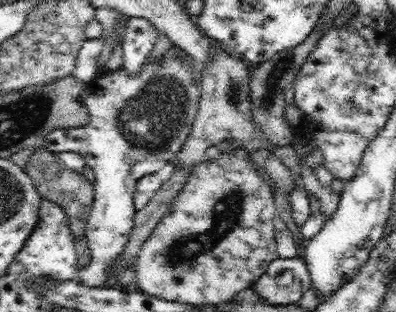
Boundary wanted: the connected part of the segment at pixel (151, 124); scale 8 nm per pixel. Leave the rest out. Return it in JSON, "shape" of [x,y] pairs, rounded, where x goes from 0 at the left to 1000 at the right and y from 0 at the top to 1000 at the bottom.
{"shape":[[[432,154],[417,173],[412,199],[384,199],[376,179],[351,237],[326,237],[311,221],[260,231],[217,266],[205,324],[225,362],[220,404],[129,417],[124,429],[114,429],[111,474],[141,494],[189,484],[215,510],[217,529],[237,545],[240,641],[212,737],[232,833],[227,853],[199,862],[194,888],[202,888],[205,913],[245,923],[283,910],[293,833],[316,798],[333,750],[343,692],[336,631],[348,577],[369,558],[394,554],[449,506],[482,423],[505,330],[505,304],[503,276],[495,276],[480,228],[480,199],[460,192],[455,167],[439,167]]]}

